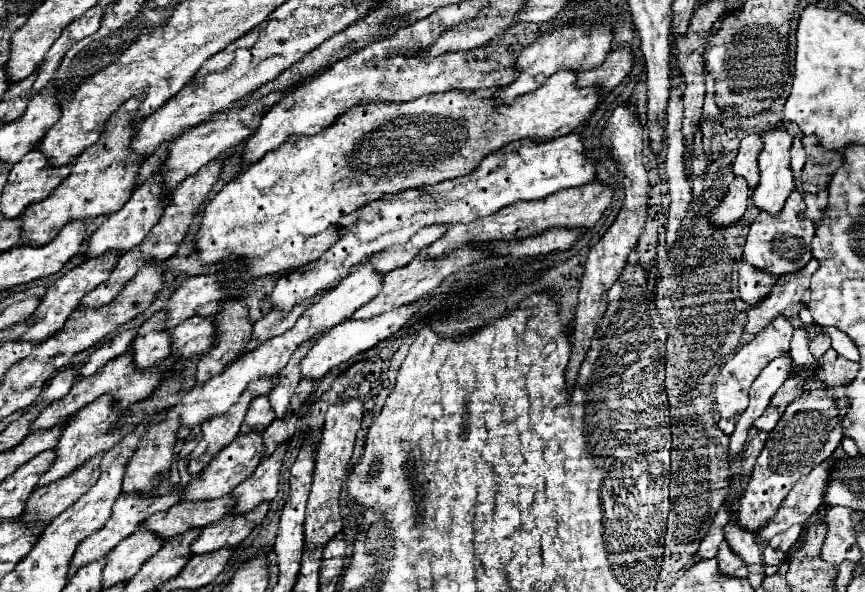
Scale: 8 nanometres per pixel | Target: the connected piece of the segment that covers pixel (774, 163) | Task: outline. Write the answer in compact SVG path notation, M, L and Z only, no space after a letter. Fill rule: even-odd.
M786 129L762 133L764 149L758 155L760 183L754 189L754 205L772 217L780 215L790 191L794 191L794 173L790 169L792 135Z

